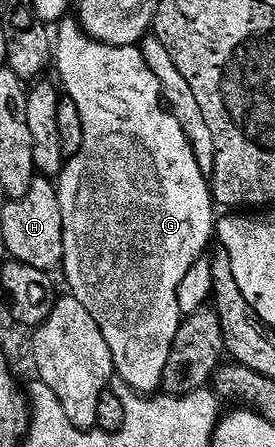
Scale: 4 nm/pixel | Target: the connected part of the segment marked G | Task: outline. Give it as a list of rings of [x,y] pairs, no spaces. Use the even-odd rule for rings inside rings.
[[[66,16],[61,19],[55,30],[55,70],[57,66],[57,74],[61,77],[60,85],[65,85],[64,93],[75,104],[75,108],[79,108],[79,120],[83,120],[83,144],[79,148],[79,152],[74,158],[68,159],[64,170],[61,172],[61,177],[56,179],[57,195],[59,196],[59,208],[63,212],[63,271],[65,270],[65,278],[69,281],[72,297],[79,300],[79,304],[83,304],[83,308],[87,308],[87,312],[91,312],[91,316],[95,316],[95,324],[99,324],[99,328],[103,332],[103,340],[107,340],[107,348],[111,348],[111,356],[113,357],[113,368],[118,379],[122,378],[127,385],[141,396],[153,396],[161,390],[161,381],[163,380],[163,368],[167,368],[167,356],[171,356],[171,344],[175,344],[175,332],[179,332],[183,315],[179,308],[179,284],[183,284],[183,276],[187,276],[187,272],[191,272],[191,268],[199,261],[203,255],[210,249],[209,241],[212,243],[215,238],[215,203],[213,200],[213,191],[211,189],[210,179],[207,177],[206,171],[199,168],[199,164],[195,160],[195,152],[193,146],[189,143],[189,137],[183,132],[183,128],[179,124],[179,120],[174,116],[163,101],[163,91],[159,80],[155,76],[155,72],[151,72],[151,68],[147,68],[147,60],[142,56],[140,49],[137,46],[108,46],[102,42],[95,41],[89,37],[82,28],[80,21],[76,17]]]

